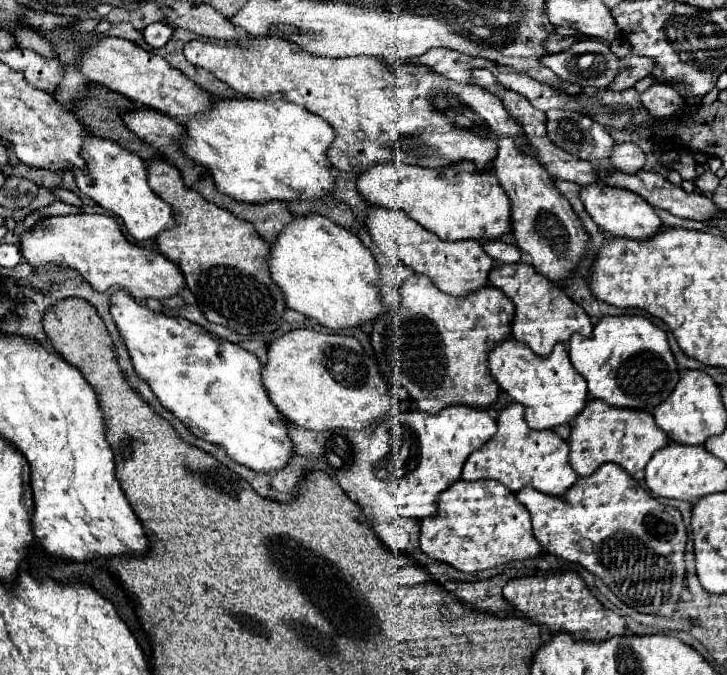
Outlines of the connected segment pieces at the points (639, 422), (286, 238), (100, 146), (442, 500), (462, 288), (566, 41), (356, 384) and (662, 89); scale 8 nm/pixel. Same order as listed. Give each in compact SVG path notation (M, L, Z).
M590 399L584 411L580 411L580 415L576 415L576 419L570 423L570 465L580 477L592 475L592 471L596 471L602 463L616 463L632 475L642 471L654 451L666 443L668 435L656 427L648 411L628 411L622 407L612 407L600 399Z
M318 213L292 217L288 227L272 241L266 267L272 281L284 291L286 307L304 317L314 317L332 331L358 327L384 311L378 265L370 249L352 231Z
M86 137L82 157L86 161L86 169L72 169L78 189L94 199L100 207L120 217L134 239L152 241L162 229L174 227L172 207L150 189L146 181L146 165L136 153L130 153L128 149L106 137Z
M492 479L468 483L456 481L436 501L436 515L420 519L420 549L464 573L478 573L506 561L536 557L542 547L534 539L530 513L516 501L514 493Z
M368 205L368 211L364 213L362 221L372 243L388 259L400 259L414 273L428 275L432 283L448 295L462 297L488 283L488 271L492 269L494 261L482 251L478 241L444 243L442 239L432 235L428 229L420 227L414 219L408 219L408 215L394 209L382 209L382 207L372 207L372 205Z
M550 35L548 37L548 43L546 43L546 49L548 53L560 53L564 49L568 49L572 45L572 41L578 41L576 37L562 37L562 35Z
M292 329L268 345L268 361L262 371L262 383L270 401L282 417L298 427L324 431L324 429L364 429L388 415L390 407L400 401L396 389L386 383L374 359L370 359L362 345L352 335L336 335L312 329Z
M652 85L642 93L644 109L656 119L668 119L684 109L684 99L670 85Z

